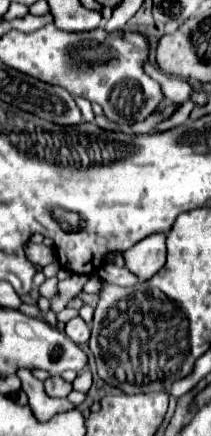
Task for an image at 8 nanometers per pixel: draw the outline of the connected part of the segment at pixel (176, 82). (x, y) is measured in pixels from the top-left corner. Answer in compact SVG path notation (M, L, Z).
M149 62L144 64L144 71L152 79L158 81L164 96L168 98L168 100L175 103L188 101L192 87L187 81L179 77L167 75L160 69L152 66Z

